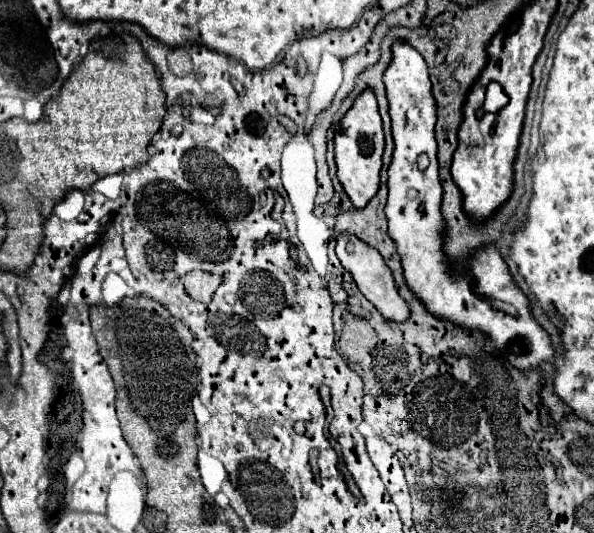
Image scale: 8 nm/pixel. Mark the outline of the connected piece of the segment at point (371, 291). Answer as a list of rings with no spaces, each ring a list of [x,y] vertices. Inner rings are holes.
[[[338,234],[336,236],[336,256],[342,262],[342,266],[352,274],[358,290],[380,310],[380,314],[386,320],[396,320],[402,322],[408,318],[408,304],[400,298],[396,286],[394,286],[394,278],[390,268],[384,264],[382,256],[378,254],[376,248],[370,248],[366,242],[362,242],[360,238],[354,238],[354,234]]]

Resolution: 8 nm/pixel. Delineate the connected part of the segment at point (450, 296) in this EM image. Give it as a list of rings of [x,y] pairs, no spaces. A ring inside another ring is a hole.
[[[394,40],[394,44],[392,44],[392,60],[390,60],[390,64],[386,66],[386,70],[384,70],[384,74],[382,74],[382,80],[384,80],[384,86],[386,86],[386,98],[388,98],[388,104],[390,104],[390,118],[392,118],[392,138],[394,138],[394,154],[392,154],[392,162],[390,162],[390,168],[388,168],[388,204],[386,204],[386,218],[388,218],[388,234],[390,234],[390,238],[396,242],[396,246],[398,246],[398,254],[402,256],[402,266],[404,266],[404,278],[406,278],[406,284],[408,284],[408,288],[414,292],[414,296],[426,306],[426,310],[428,312],[432,312],[436,318],[442,318],[442,320],[450,320],[450,324],[452,326],[460,326],[460,328],[474,328],[474,330],[478,330],[478,332],[482,332],[482,334],[486,334],[488,338],[490,338],[490,342],[494,342],[494,348],[500,352],[502,350],[502,358],[506,360],[506,362],[510,362],[514,368],[518,368],[518,370],[532,370],[532,368],[538,368],[540,364],[544,364],[544,362],[548,362],[548,360],[552,360],[554,358],[554,346],[552,346],[552,340],[550,340],[550,334],[540,326],[540,322],[534,318],[534,314],[532,314],[532,308],[530,308],[530,300],[528,300],[528,296],[520,290],[520,286],[516,284],[516,280],[512,278],[512,274],[510,274],[510,270],[508,270],[508,264],[506,264],[506,260],[500,256],[500,252],[494,248],[494,246],[488,246],[486,250],[478,250],[476,254],[474,254],[474,260],[470,262],[470,270],[466,272],[466,276],[464,274],[458,274],[458,278],[454,278],[454,274],[450,272],[450,266],[446,264],[448,260],[446,260],[446,256],[442,254],[442,238],[444,238],[444,234],[442,234],[442,214],[440,214],[440,202],[442,202],[442,186],[440,186],[440,178],[438,178],[438,160],[436,160],[436,140],[434,140],[434,124],[436,124],[436,102],[434,102],[434,98],[432,98],[432,90],[430,90],[430,78],[428,78],[428,70],[426,70],[426,64],[424,64],[424,58],[420,56],[420,52],[418,50],[414,50],[408,42],[402,42],[402,40]],[[420,154],[426,154],[428,158],[430,158],[430,166],[426,168],[426,170],[420,170],[418,168],[418,156]],[[482,296],[492,296],[492,298],[498,298],[498,300],[502,300],[502,302],[508,302],[508,304],[512,304],[514,308],[516,308],[516,316],[510,316],[510,314],[506,314],[506,312],[500,312],[500,310],[494,310],[488,302],[484,302],[482,300]]]

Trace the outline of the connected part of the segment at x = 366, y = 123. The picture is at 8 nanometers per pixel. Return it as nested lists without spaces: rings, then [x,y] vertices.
[[[364,90],[352,104],[352,108],[342,118],[342,128],[334,136],[336,150],[336,168],[338,180],[356,208],[364,208],[366,202],[378,192],[382,152],[384,152],[384,134],[382,120],[378,114],[378,104],[372,90]]]

